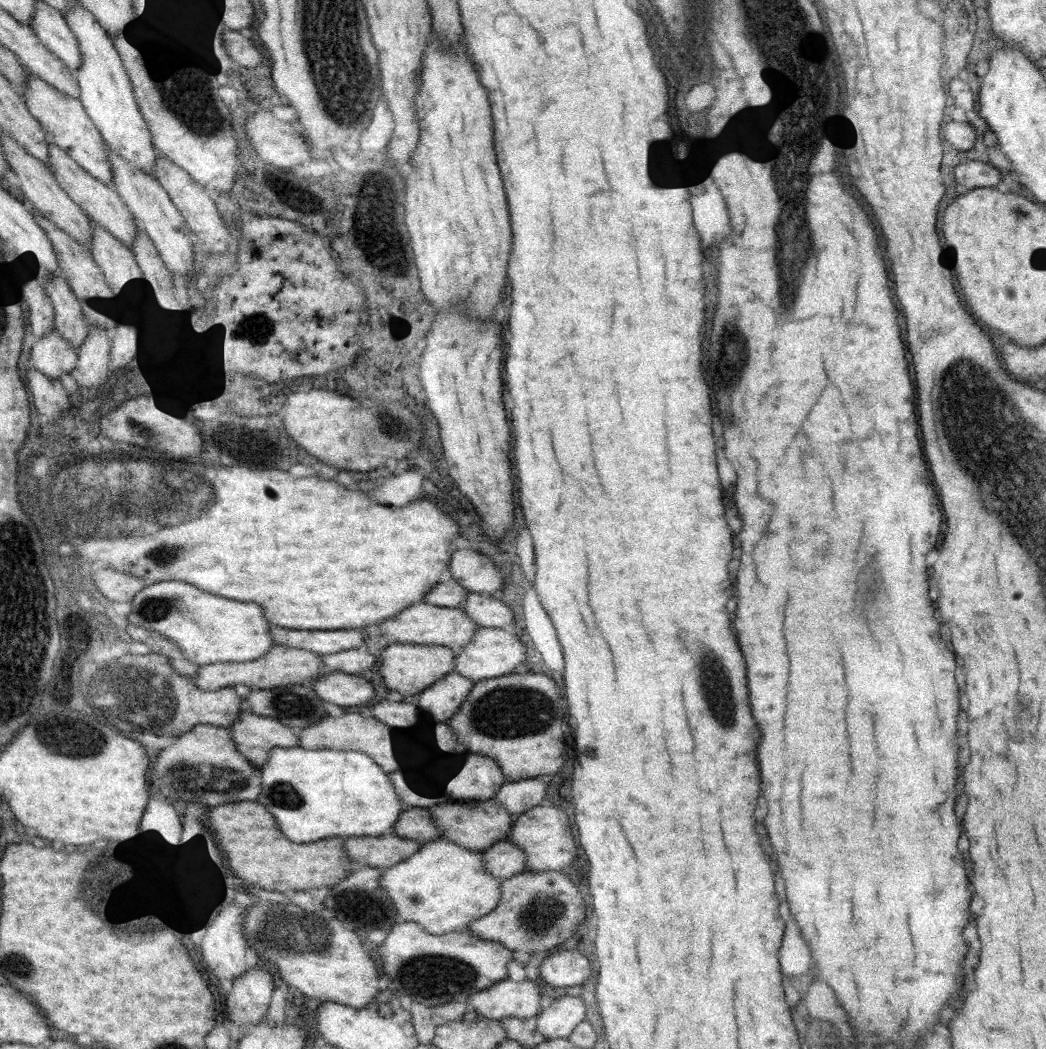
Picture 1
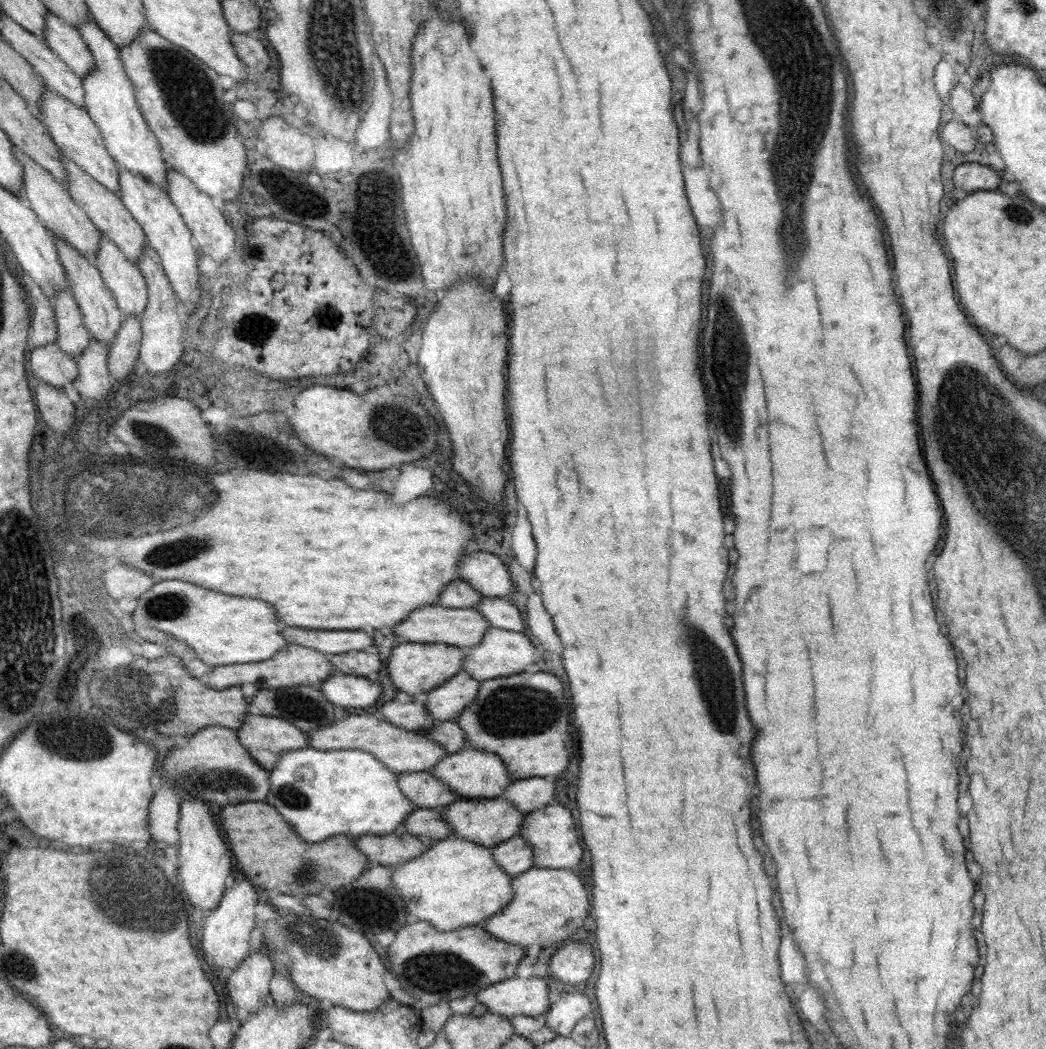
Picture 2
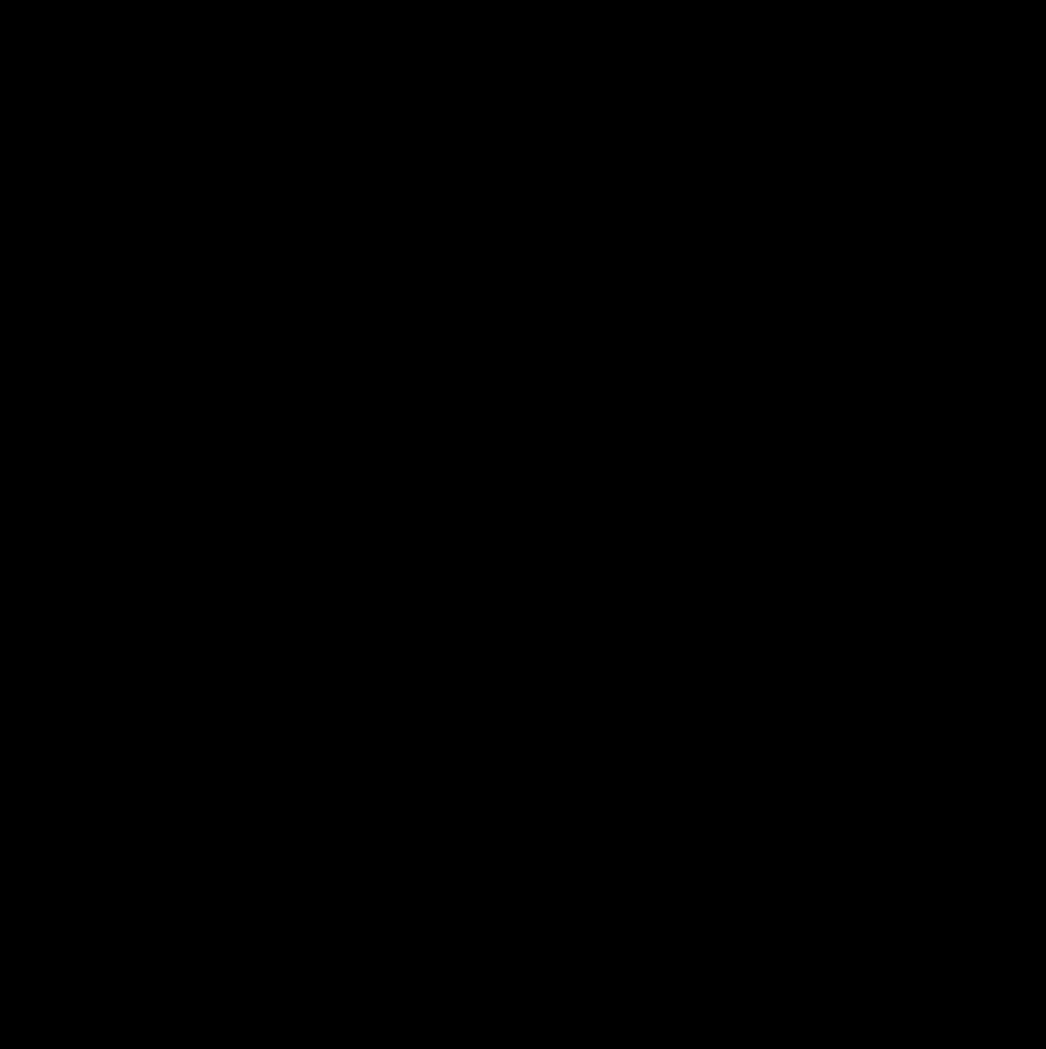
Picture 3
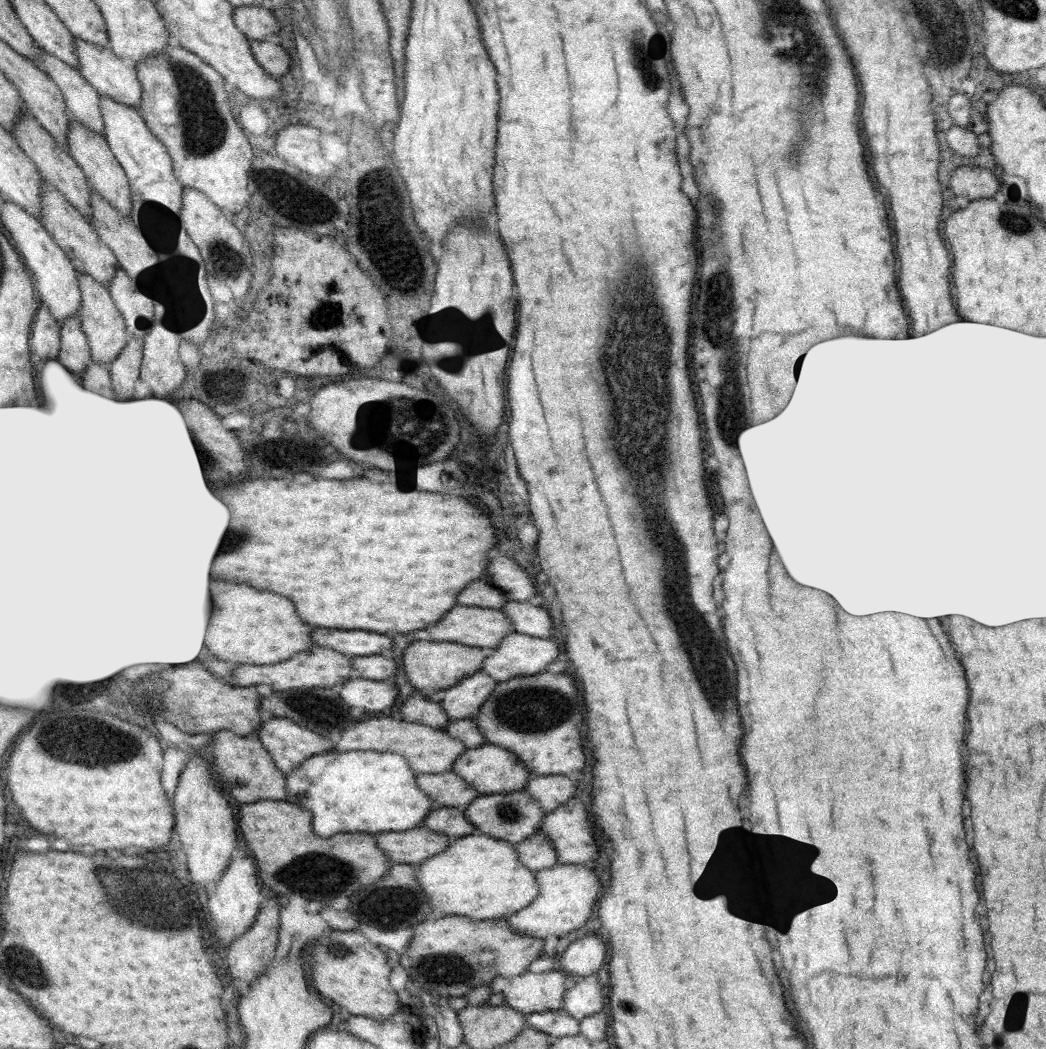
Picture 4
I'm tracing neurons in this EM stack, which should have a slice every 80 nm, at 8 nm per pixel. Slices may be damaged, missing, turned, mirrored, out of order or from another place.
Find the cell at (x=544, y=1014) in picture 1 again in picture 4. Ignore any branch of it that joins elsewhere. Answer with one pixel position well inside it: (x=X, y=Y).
(x=585, y=999)

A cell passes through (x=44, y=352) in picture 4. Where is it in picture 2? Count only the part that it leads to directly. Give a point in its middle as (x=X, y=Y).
(x=44, y=331)

